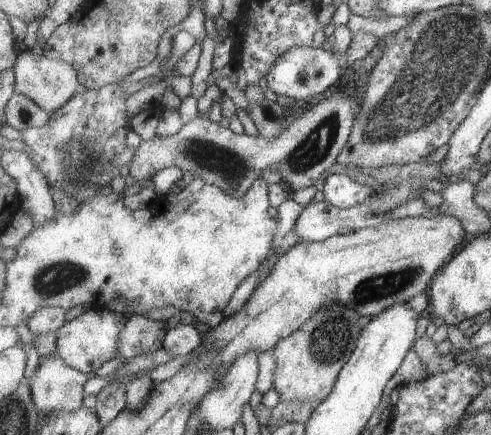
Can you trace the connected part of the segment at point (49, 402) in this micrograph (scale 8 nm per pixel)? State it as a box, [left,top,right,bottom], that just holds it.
[30,352,91,415]

